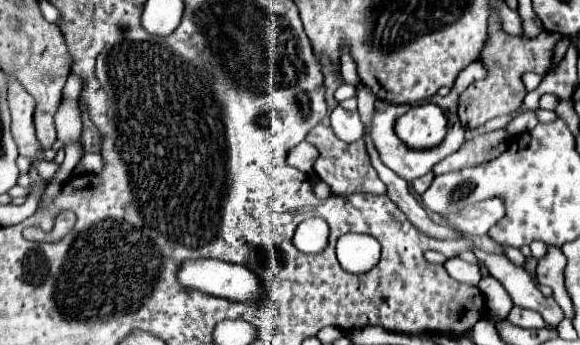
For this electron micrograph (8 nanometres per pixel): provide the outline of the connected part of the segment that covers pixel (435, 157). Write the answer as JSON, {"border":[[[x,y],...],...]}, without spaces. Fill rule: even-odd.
{"border":[[[388,105],[388,109],[382,109],[382,111],[380,111],[380,109],[374,109],[372,123],[370,123],[370,137],[372,137],[372,141],[374,141],[374,147],[376,147],[378,155],[380,155],[380,161],[382,161],[388,169],[392,169],[396,175],[400,175],[404,181],[410,183],[410,181],[422,177],[424,173],[428,173],[438,161],[442,161],[444,157],[448,157],[448,155],[452,155],[454,151],[458,151],[460,145],[464,143],[464,131],[466,131],[466,129],[460,125],[458,119],[452,119],[452,123],[448,125],[448,133],[446,133],[442,145],[438,145],[438,147],[434,147],[434,149],[416,151],[416,149],[406,147],[404,141],[400,141],[398,135],[394,133],[394,121],[396,121],[406,109],[408,109],[408,107],[402,107],[402,105]]]}

